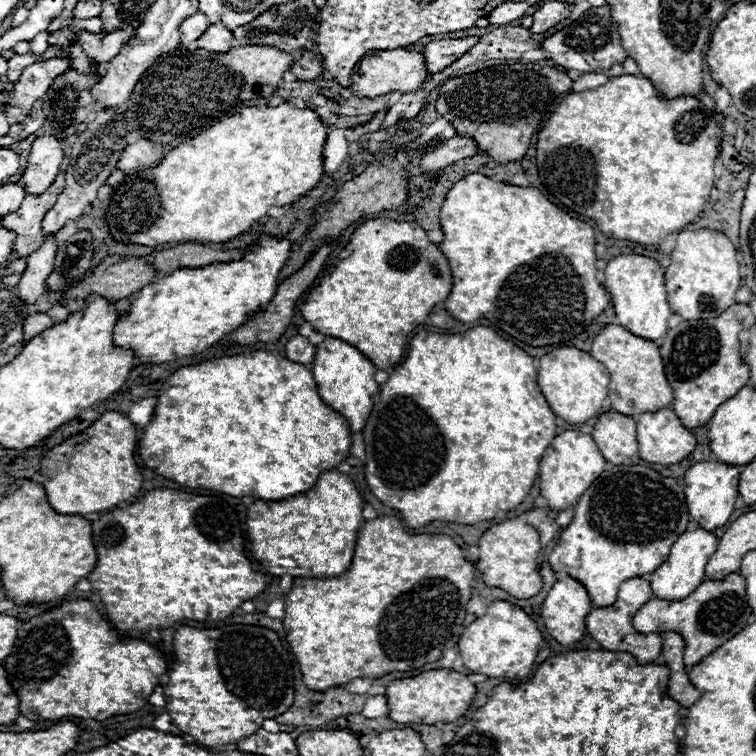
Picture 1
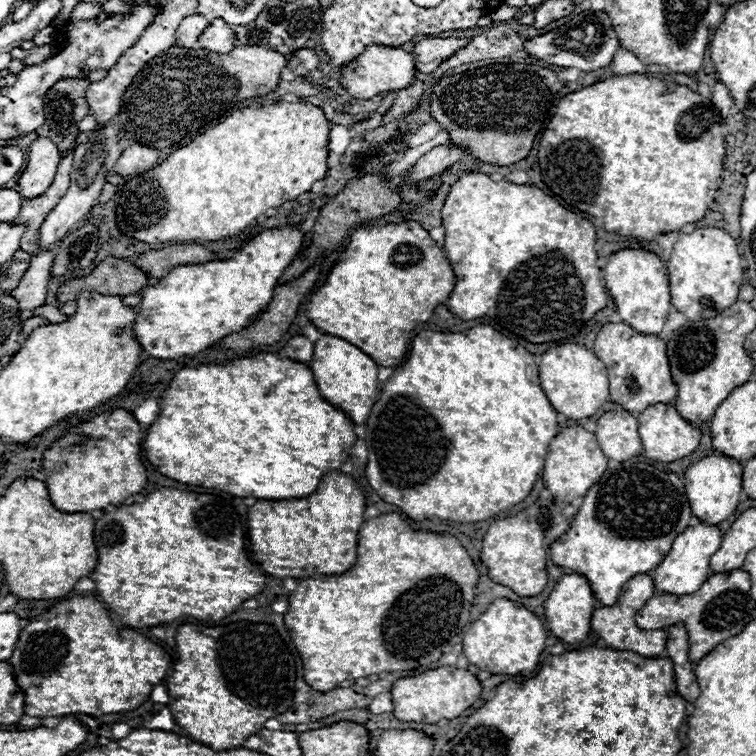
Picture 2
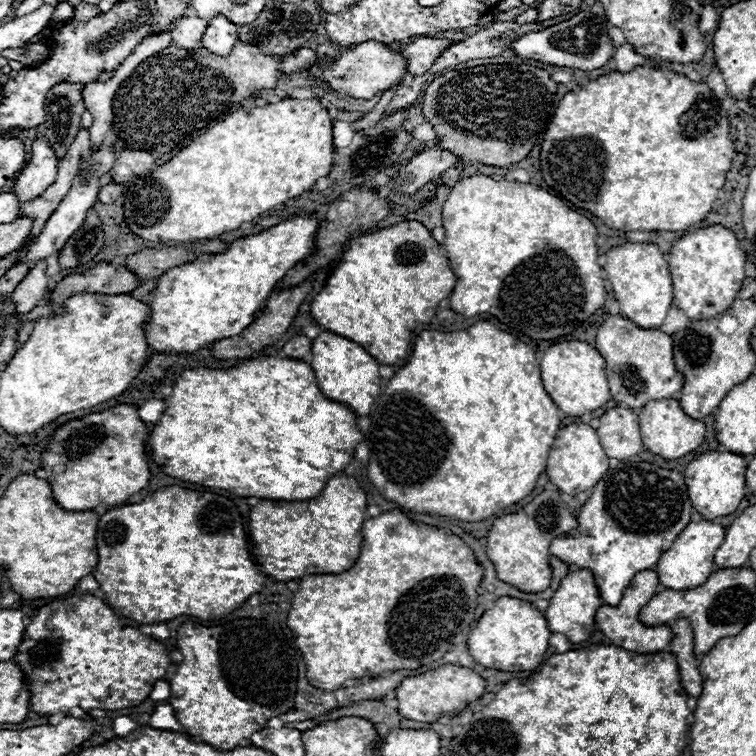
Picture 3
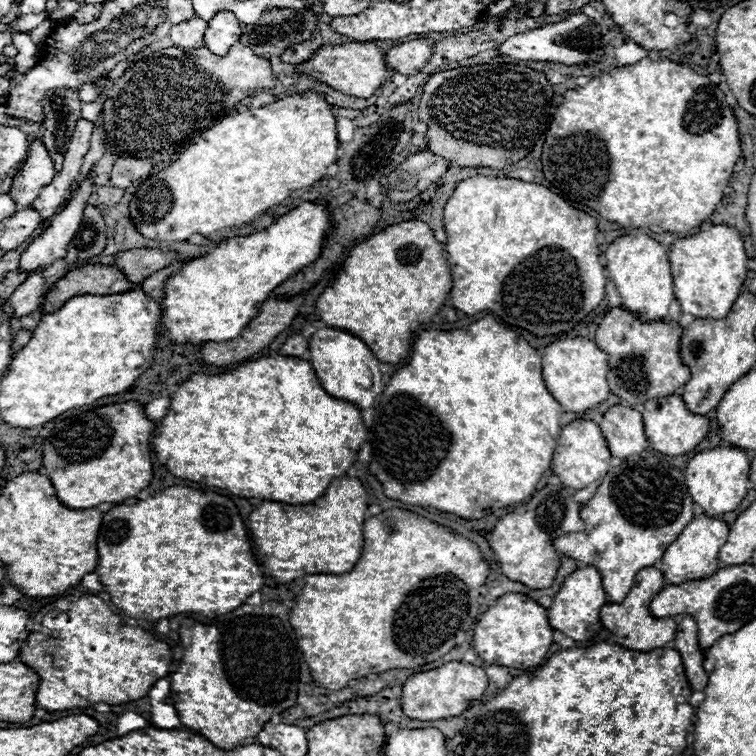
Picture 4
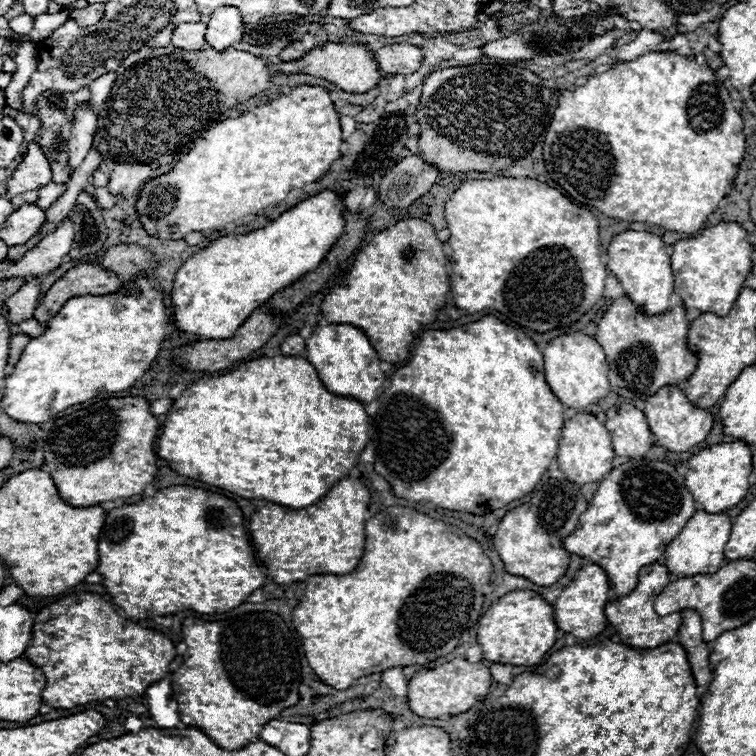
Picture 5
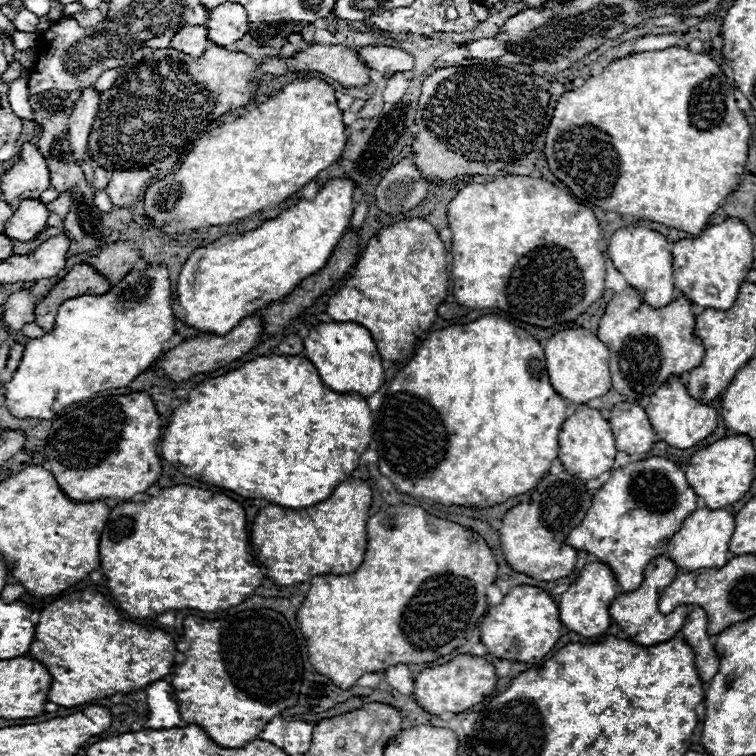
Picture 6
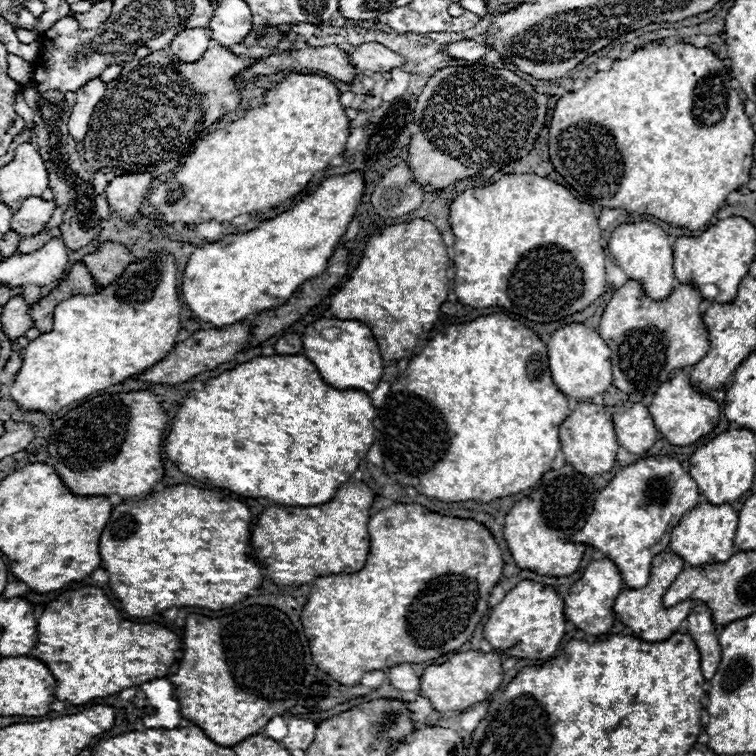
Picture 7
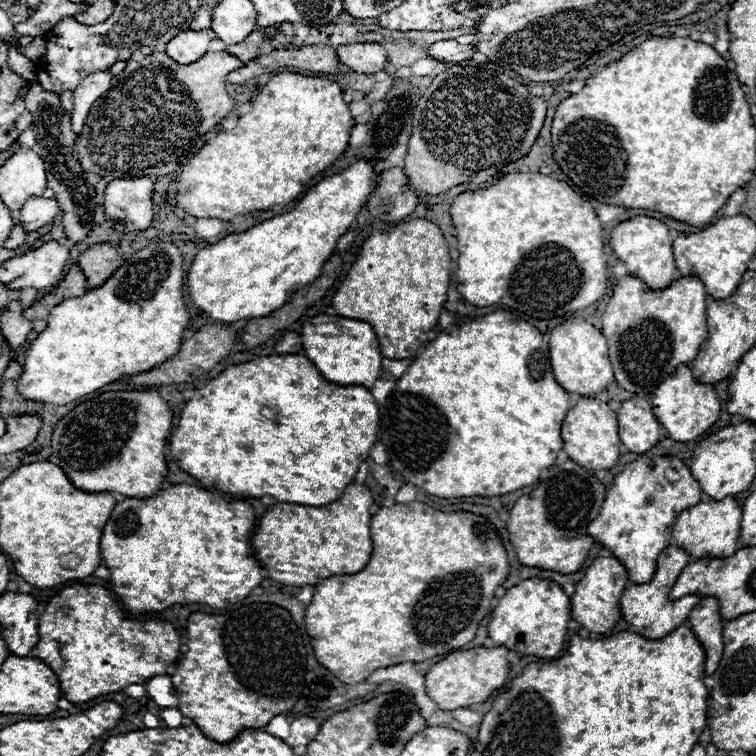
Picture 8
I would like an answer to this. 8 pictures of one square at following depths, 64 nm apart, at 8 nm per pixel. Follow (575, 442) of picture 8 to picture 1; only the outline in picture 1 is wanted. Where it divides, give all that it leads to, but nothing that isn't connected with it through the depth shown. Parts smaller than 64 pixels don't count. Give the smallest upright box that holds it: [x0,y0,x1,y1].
[540,430,606,512]

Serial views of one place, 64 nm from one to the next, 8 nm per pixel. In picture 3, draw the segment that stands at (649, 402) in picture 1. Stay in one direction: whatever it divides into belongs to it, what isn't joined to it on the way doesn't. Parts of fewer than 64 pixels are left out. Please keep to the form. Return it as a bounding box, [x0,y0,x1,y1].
[594,316,684,408]

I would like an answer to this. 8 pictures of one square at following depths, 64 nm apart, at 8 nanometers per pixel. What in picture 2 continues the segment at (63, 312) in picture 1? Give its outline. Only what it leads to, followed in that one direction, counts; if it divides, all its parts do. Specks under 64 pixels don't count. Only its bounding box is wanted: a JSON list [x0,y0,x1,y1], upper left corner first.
[34,304,66,322]

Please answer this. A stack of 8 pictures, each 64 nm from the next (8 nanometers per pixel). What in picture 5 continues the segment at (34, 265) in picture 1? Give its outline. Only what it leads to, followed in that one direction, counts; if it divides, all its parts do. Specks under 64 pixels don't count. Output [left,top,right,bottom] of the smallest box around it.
[6,278,42,324]

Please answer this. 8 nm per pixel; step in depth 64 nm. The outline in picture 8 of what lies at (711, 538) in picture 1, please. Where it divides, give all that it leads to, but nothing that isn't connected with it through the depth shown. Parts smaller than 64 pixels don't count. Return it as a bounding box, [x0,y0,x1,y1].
[672,498,742,560]

